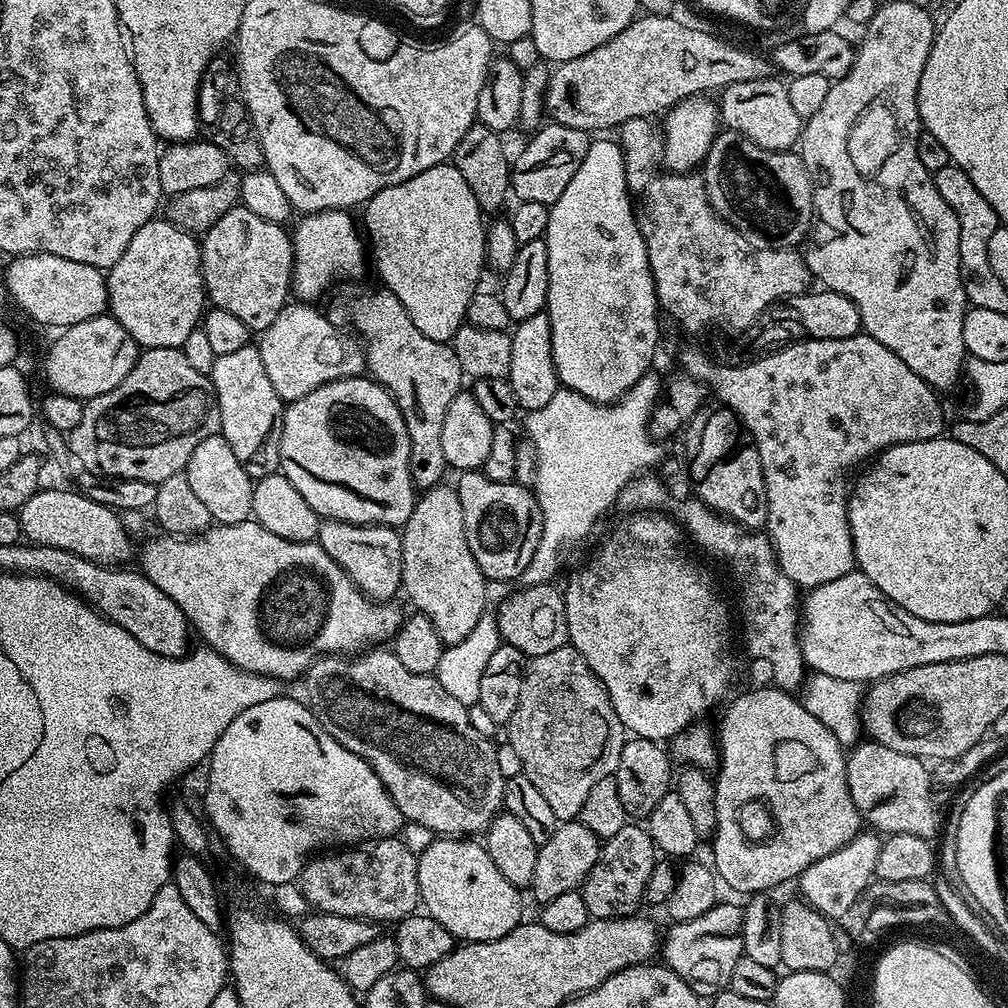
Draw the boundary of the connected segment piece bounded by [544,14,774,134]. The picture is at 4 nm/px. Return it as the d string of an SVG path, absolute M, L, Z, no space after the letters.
M640 14L637 20L629 19L626 30L614 34L610 42L551 69L544 111L551 123L600 134L603 128L619 129L630 118L659 117L691 96L712 94L734 82L754 82L773 72L771 59L691 28L676 16Z

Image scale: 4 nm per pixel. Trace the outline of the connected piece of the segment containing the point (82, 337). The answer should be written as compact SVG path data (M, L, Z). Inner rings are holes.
M111 314L95 316L86 322L63 329L60 336L48 348L44 360L48 363L49 389L61 396L69 396L81 402L98 398L106 390L114 390L130 370L142 351L139 344L126 334L126 326L117 322Z

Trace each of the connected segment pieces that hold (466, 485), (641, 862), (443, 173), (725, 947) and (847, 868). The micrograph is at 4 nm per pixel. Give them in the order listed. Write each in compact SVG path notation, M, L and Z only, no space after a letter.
M480 470L459 473L458 479L460 481L455 481L454 487L458 502L462 502L462 518L466 522L466 538L470 542L470 554L474 554L474 562L478 562L482 574L489 581L519 581L526 566L530 566L530 558L534 558L534 550L538 546L542 530L542 514L535 491L519 482L494 482Z
M629 822L614 834L614 838L603 841L598 862L582 885L582 895L589 917L594 920L612 920L615 916L630 916L639 904L645 903L646 882L658 859L658 849L650 838L647 827L640 828L636 822Z
M450 162L430 166L430 170L422 170L422 174L414 174L414 178L406 178L406 182L386 186L374 194L363 205L362 212L362 228L370 241L371 259L372 256L376 259L379 283L406 306L410 322L414 322L426 338L434 338L434 342L443 344L452 341L466 323L467 308L481 287L480 275L486 269L486 216L480 211L478 198L474 198L470 186L466 186L466 178L462 178Z
M718 902L702 918L690 918L671 925L672 929L662 936L663 963L690 990L694 990L701 998L711 998L718 992L723 992L732 983L734 966L738 966L744 955L742 946L742 908L738 903L724 904Z
M862 830L846 846L834 850L834 854L826 854L826 858L818 858L805 872L798 877L799 895L814 910L818 910L829 921L837 922L861 899L864 888L874 880L878 850L881 837L872 830Z

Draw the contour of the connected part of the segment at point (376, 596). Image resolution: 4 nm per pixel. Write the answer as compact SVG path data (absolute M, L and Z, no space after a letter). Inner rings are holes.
M324 520L320 525L318 543L348 577L377 602L388 602L402 585L402 536L395 527L387 524L351 524L337 520Z

